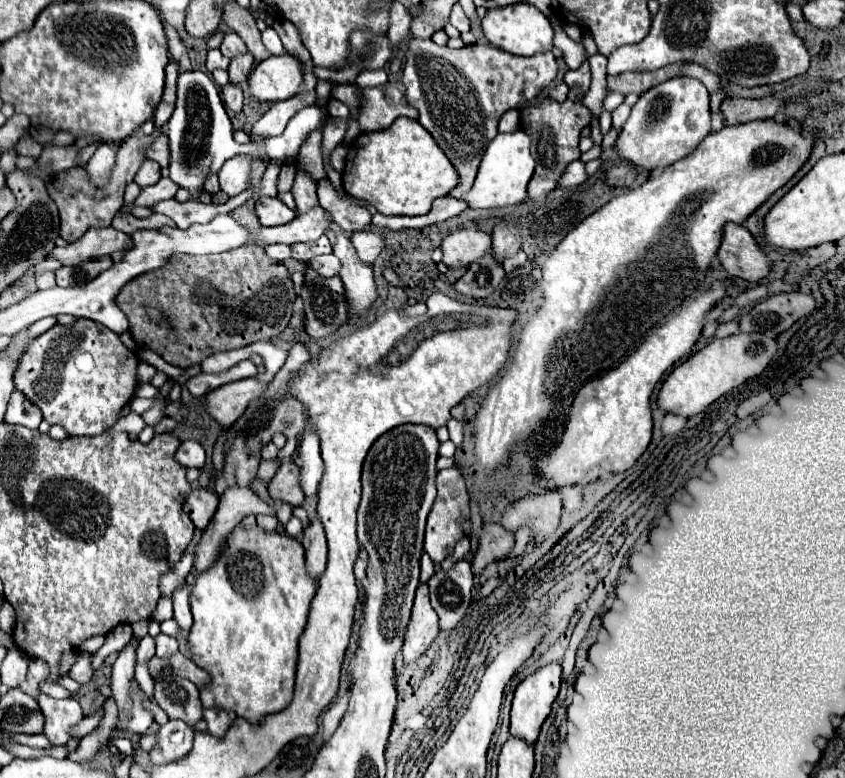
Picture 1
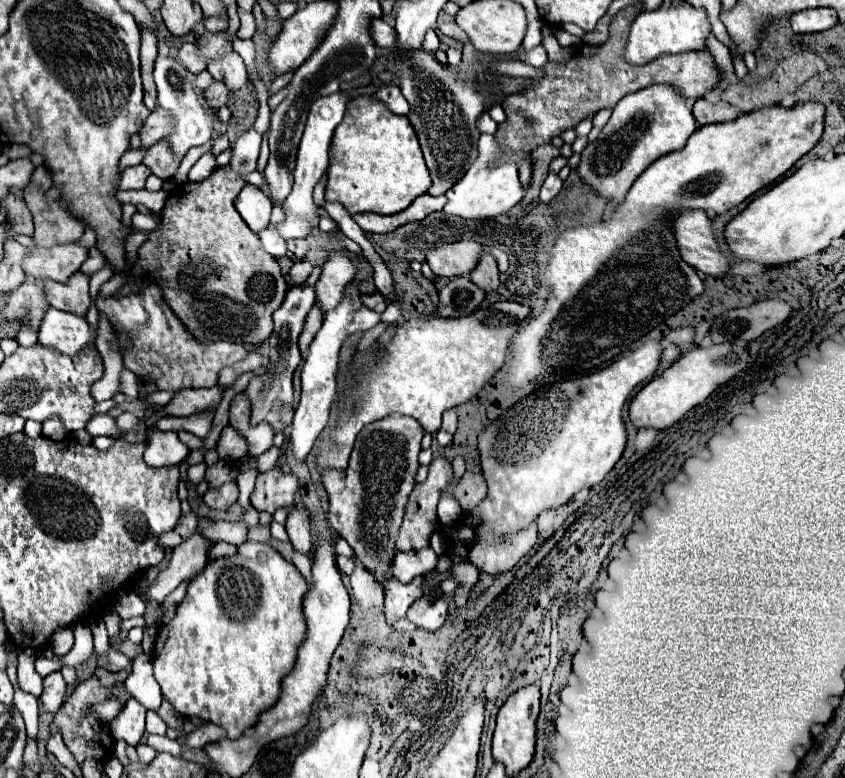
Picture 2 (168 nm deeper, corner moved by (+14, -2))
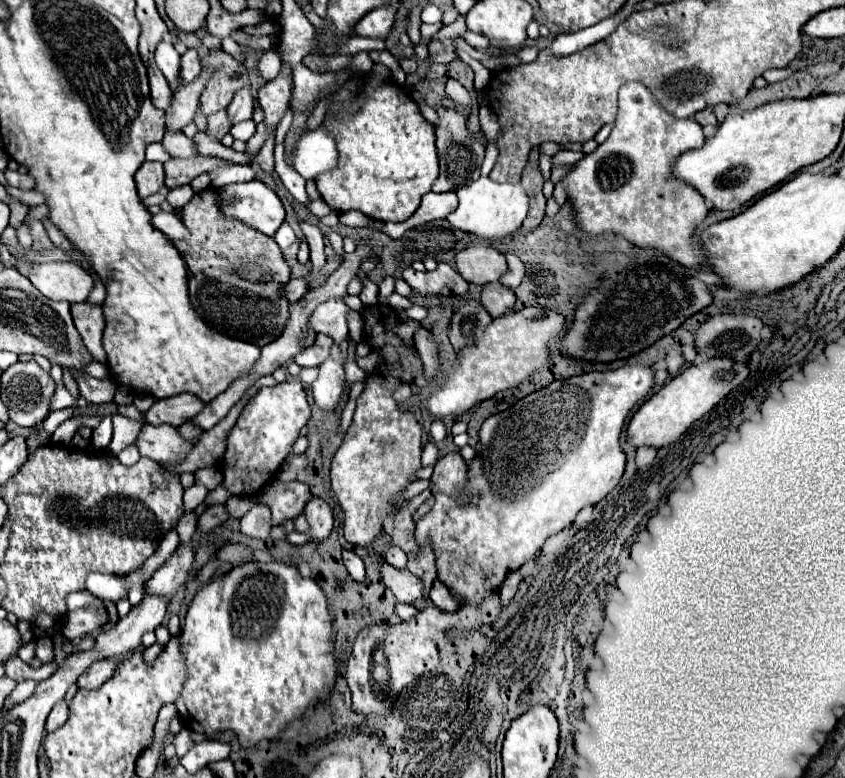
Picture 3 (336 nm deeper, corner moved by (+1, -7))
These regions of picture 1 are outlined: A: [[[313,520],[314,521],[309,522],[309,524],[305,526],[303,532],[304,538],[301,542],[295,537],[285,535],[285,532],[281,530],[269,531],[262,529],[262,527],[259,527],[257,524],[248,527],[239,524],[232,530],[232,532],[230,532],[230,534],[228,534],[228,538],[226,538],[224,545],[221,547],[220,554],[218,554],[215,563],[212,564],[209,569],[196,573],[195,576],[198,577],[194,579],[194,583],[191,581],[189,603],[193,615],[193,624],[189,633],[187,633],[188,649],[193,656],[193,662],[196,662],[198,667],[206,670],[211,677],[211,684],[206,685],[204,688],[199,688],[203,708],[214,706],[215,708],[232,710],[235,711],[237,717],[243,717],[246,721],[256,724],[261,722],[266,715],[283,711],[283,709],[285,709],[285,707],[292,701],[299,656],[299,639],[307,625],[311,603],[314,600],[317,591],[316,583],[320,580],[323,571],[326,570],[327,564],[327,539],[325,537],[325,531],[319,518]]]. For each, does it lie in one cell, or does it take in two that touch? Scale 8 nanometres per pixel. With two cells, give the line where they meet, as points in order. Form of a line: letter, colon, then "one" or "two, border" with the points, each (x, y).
A: two, border (301, 542), (304, 549), (304, 563), (307, 575), (315, 583)

